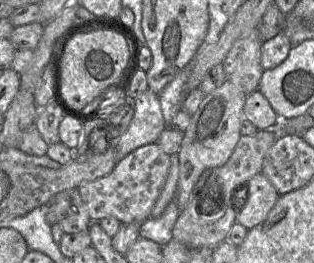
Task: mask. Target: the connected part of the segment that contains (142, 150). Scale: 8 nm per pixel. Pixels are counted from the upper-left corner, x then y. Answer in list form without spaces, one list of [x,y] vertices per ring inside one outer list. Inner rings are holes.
[[[157,143],[141,146],[121,159],[111,173],[80,186],[92,222],[114,217],[122,224],[143,223],[150,218],[152,208],[163,188],[171,165],[171,156]]]

